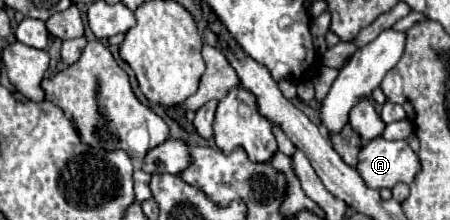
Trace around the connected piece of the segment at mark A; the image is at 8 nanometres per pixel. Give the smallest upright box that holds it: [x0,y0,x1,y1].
[356,137,420,189]

